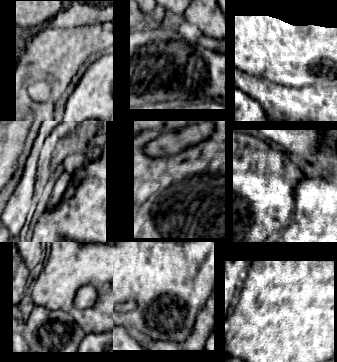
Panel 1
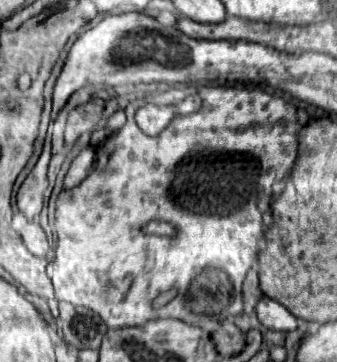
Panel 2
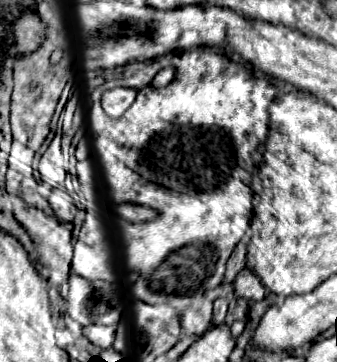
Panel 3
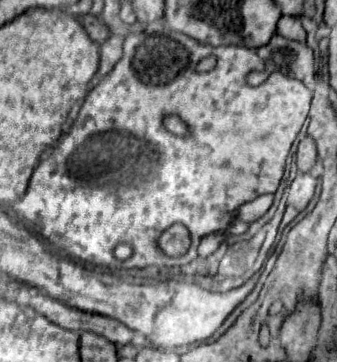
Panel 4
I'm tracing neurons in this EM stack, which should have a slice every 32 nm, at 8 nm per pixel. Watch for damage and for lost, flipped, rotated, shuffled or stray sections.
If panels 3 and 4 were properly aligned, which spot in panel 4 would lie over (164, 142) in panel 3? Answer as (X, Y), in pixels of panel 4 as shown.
(134, 185)

